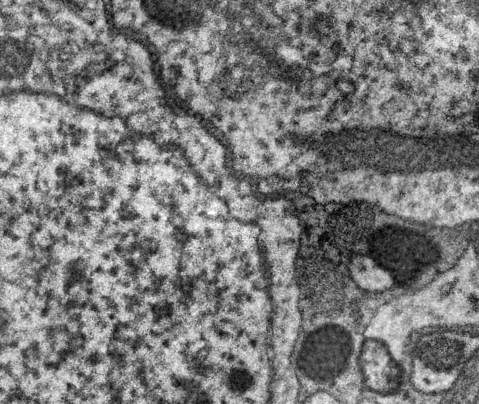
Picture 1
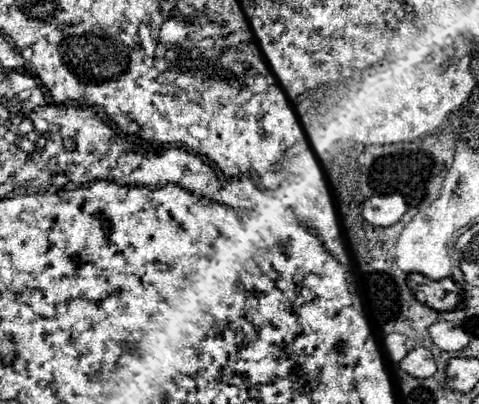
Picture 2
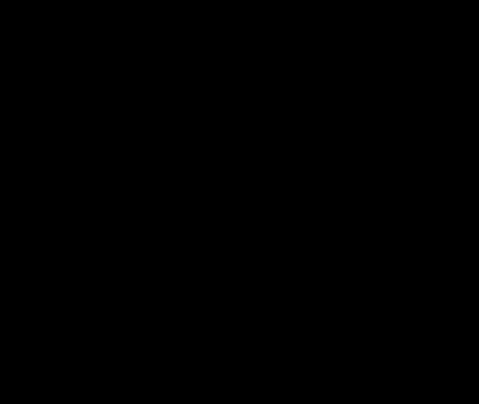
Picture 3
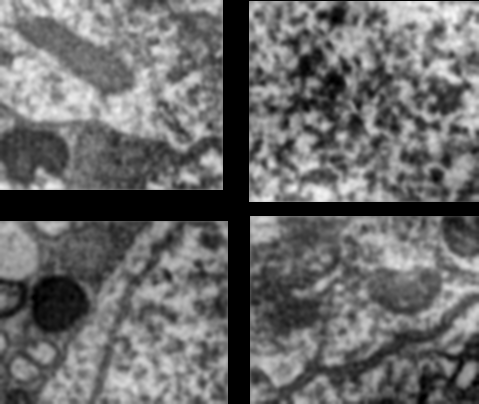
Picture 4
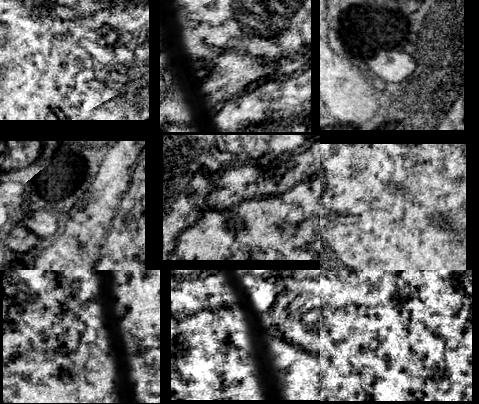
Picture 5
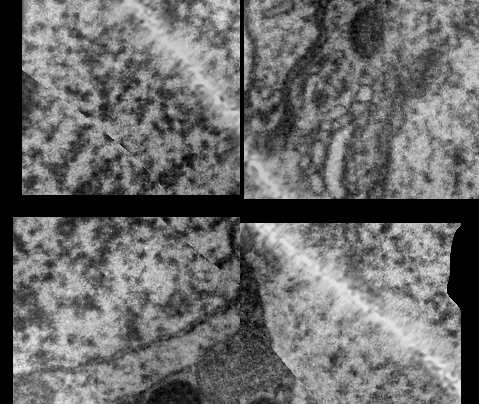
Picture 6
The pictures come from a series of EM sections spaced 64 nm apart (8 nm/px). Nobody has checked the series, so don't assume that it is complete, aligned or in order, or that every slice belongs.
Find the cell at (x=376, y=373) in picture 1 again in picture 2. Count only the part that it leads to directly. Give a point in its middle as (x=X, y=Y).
(x=442, y=295)

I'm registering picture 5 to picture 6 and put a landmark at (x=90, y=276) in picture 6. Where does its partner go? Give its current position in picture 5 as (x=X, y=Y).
(x=354, y=384)

